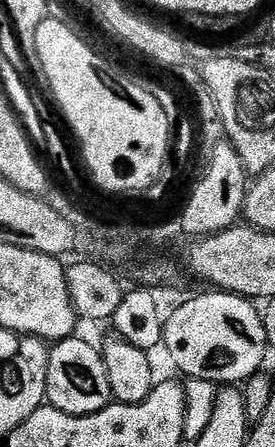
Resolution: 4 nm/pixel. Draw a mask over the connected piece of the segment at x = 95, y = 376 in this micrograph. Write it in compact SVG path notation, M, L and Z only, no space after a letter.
M70 337L52 344L47 365L48 406L68 415L90 415L107 409L114 402L111 377L107 377L105 356L85 339Z

